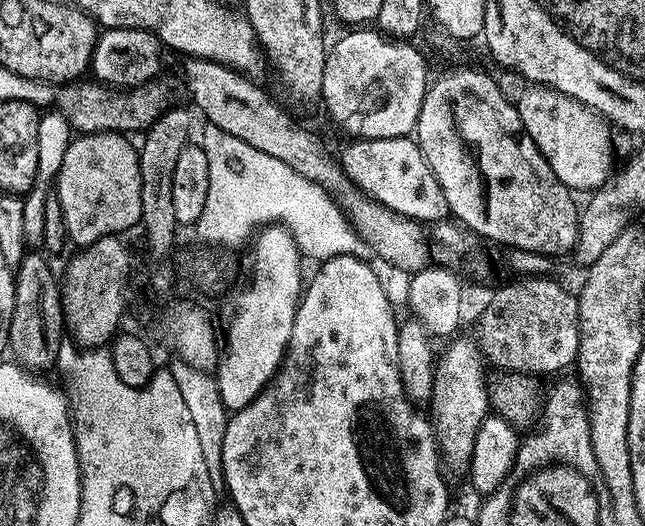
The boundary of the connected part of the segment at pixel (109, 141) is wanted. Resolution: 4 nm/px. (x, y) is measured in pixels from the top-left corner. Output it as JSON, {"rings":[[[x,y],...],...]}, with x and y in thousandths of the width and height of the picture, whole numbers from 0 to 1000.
{"rings":[[[184,249],[140,251],[119,257],[101,285],[90,333],[90,371],[104,454],[118,468],[178,451],[219,424],[217,293],[212,276],[197,262]]]}

